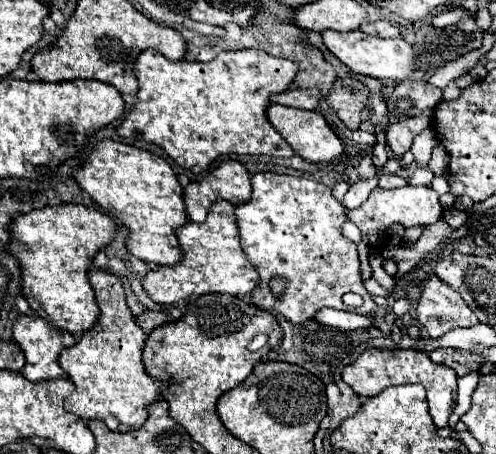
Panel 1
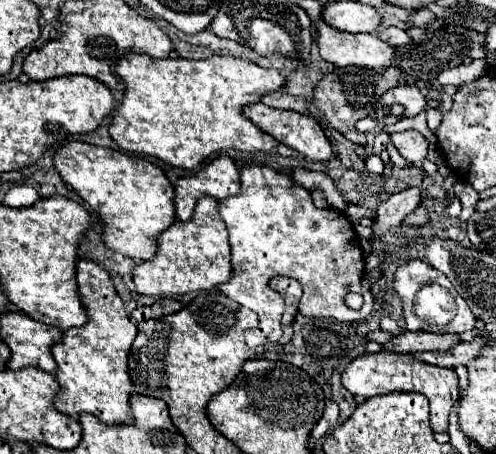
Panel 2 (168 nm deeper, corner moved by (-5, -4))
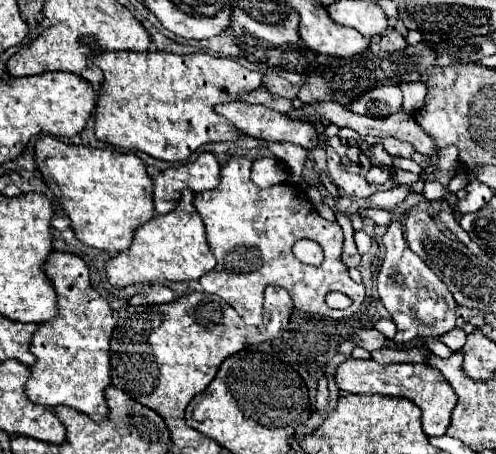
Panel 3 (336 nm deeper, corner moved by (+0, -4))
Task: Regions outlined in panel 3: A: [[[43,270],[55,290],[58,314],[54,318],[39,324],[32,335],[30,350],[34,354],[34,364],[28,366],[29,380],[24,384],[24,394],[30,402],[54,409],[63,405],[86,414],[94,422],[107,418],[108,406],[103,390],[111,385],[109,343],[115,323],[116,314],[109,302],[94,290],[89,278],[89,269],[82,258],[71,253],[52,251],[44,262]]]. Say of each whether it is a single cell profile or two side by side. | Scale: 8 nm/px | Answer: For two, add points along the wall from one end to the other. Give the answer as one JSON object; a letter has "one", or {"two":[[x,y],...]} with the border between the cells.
{"A":"one"}

